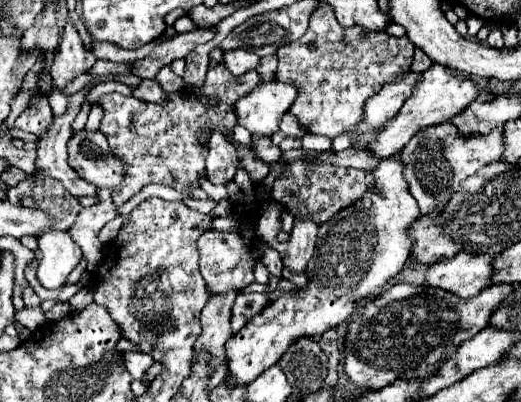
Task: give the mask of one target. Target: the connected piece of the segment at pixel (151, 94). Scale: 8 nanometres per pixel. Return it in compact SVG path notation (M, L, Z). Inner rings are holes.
M143 79L141 85L133 91L133 95L139 97L139 99L143 99L143 101L151 101L151 103L159 103L159 105L167 103L167 95L161 89L161 85L155 83L155 81L151 81L151 79Z

